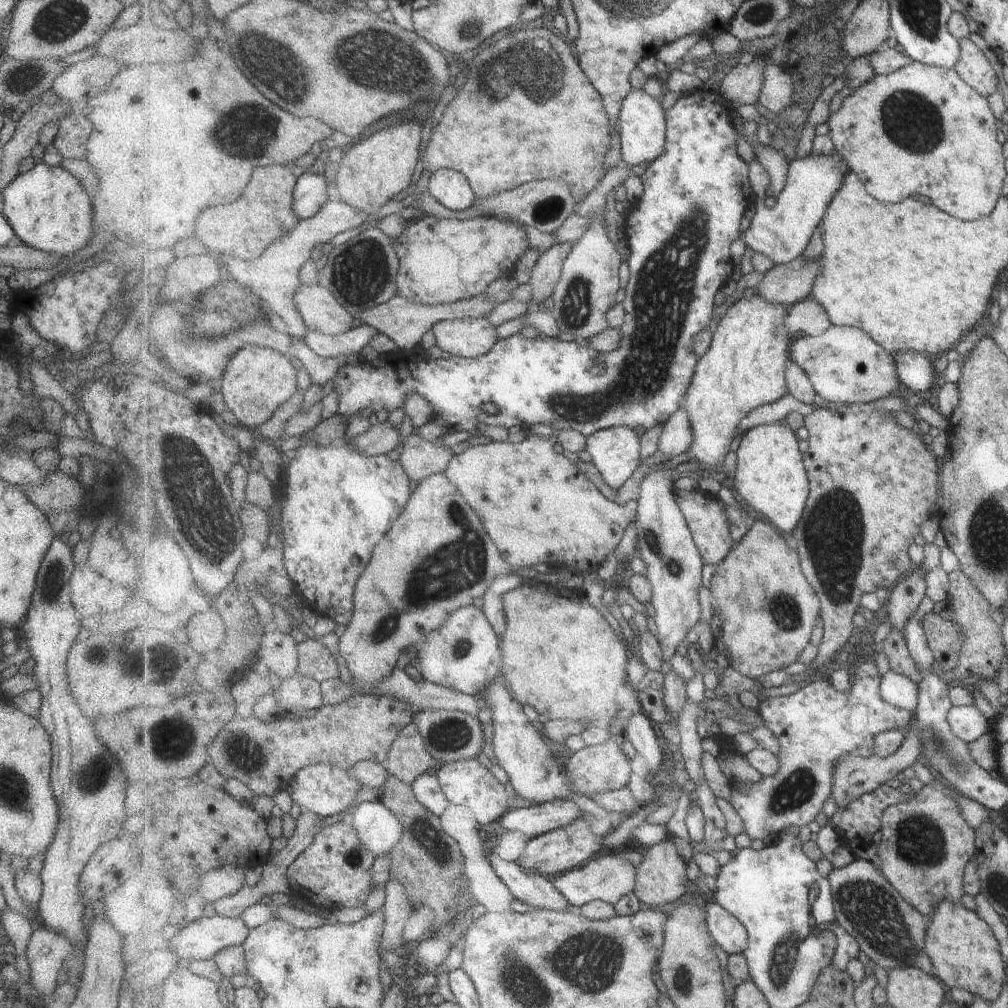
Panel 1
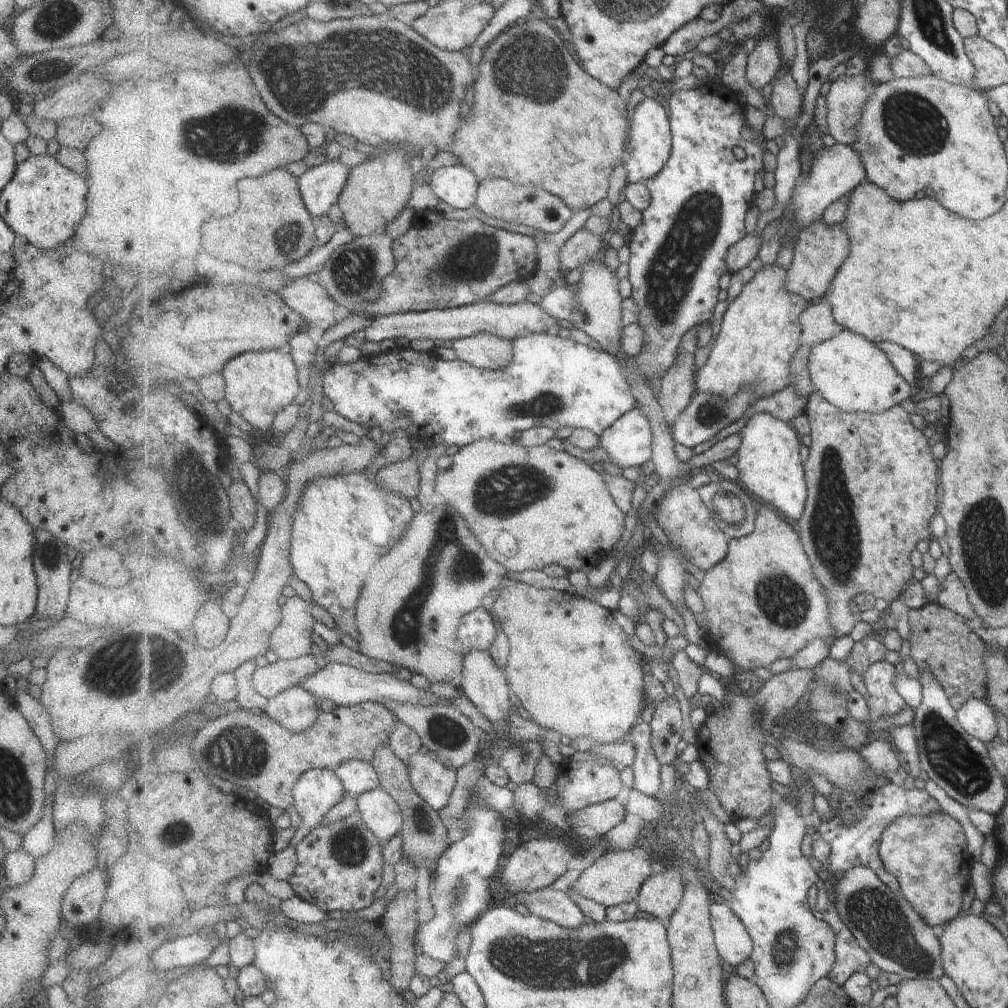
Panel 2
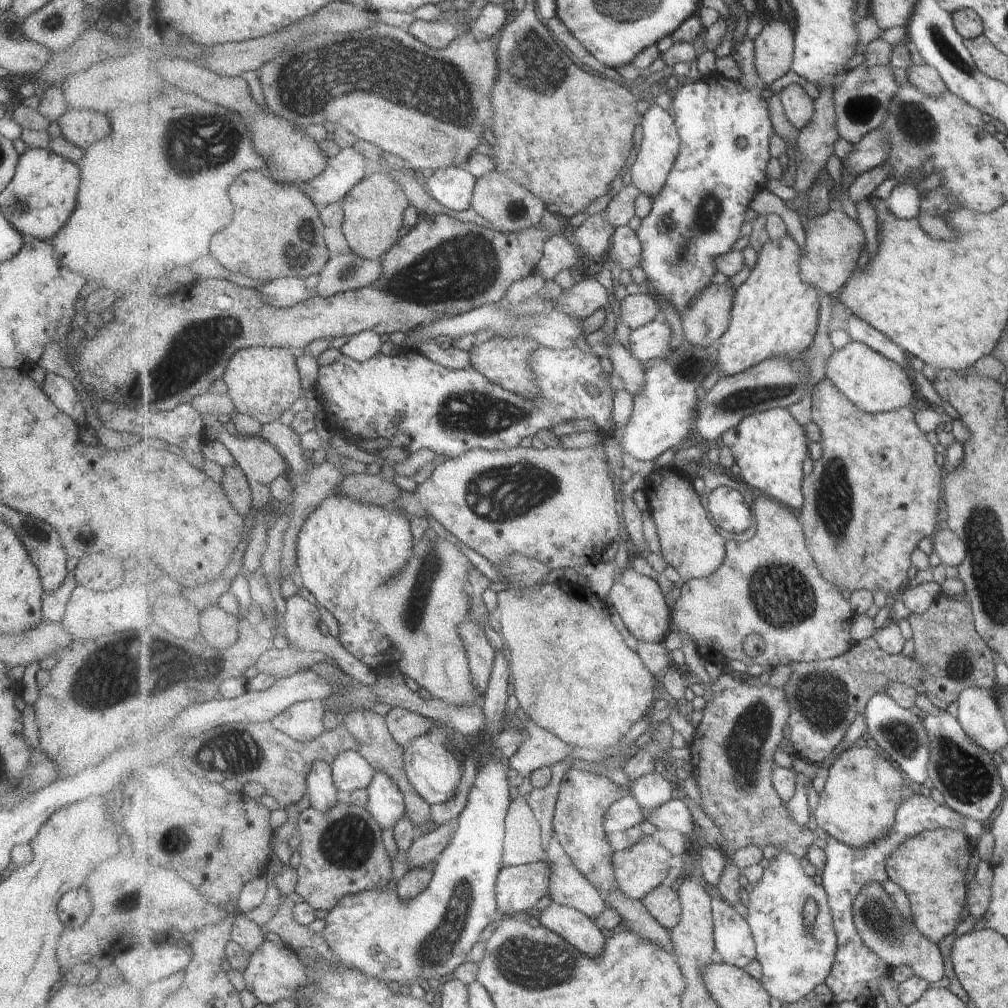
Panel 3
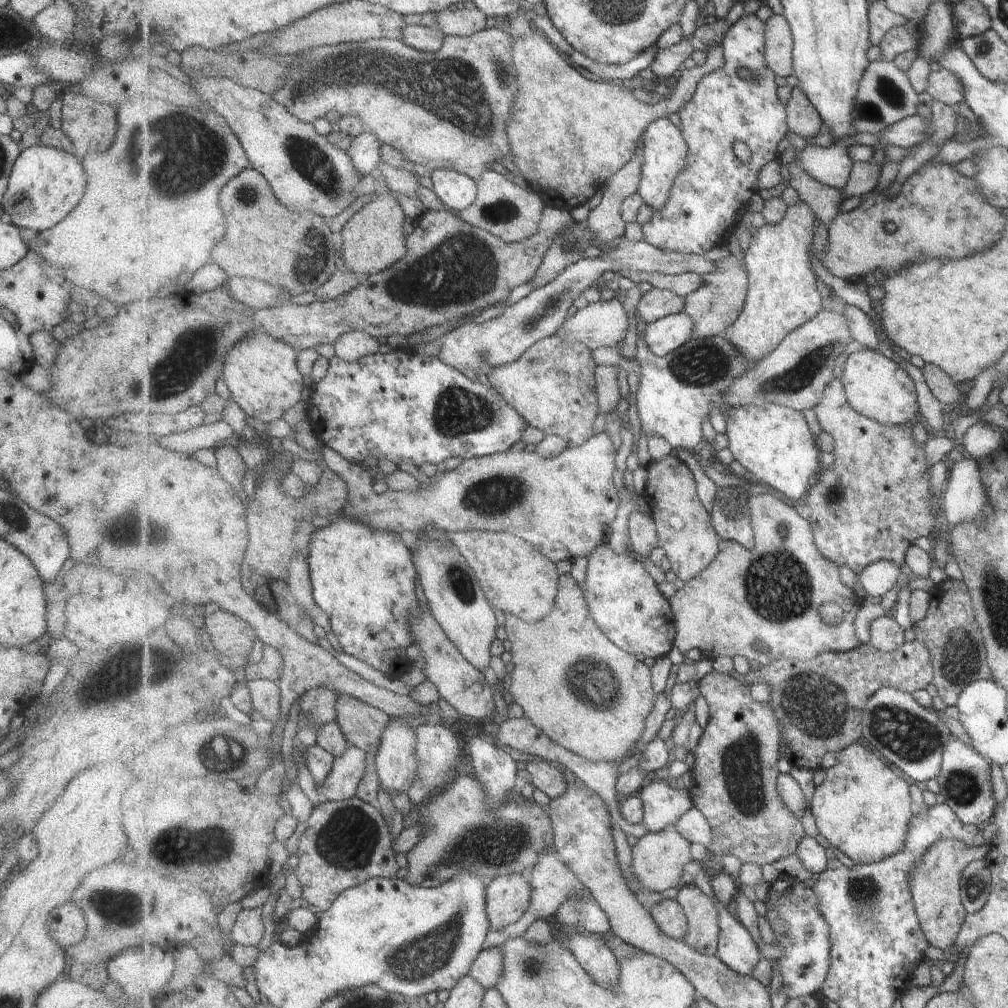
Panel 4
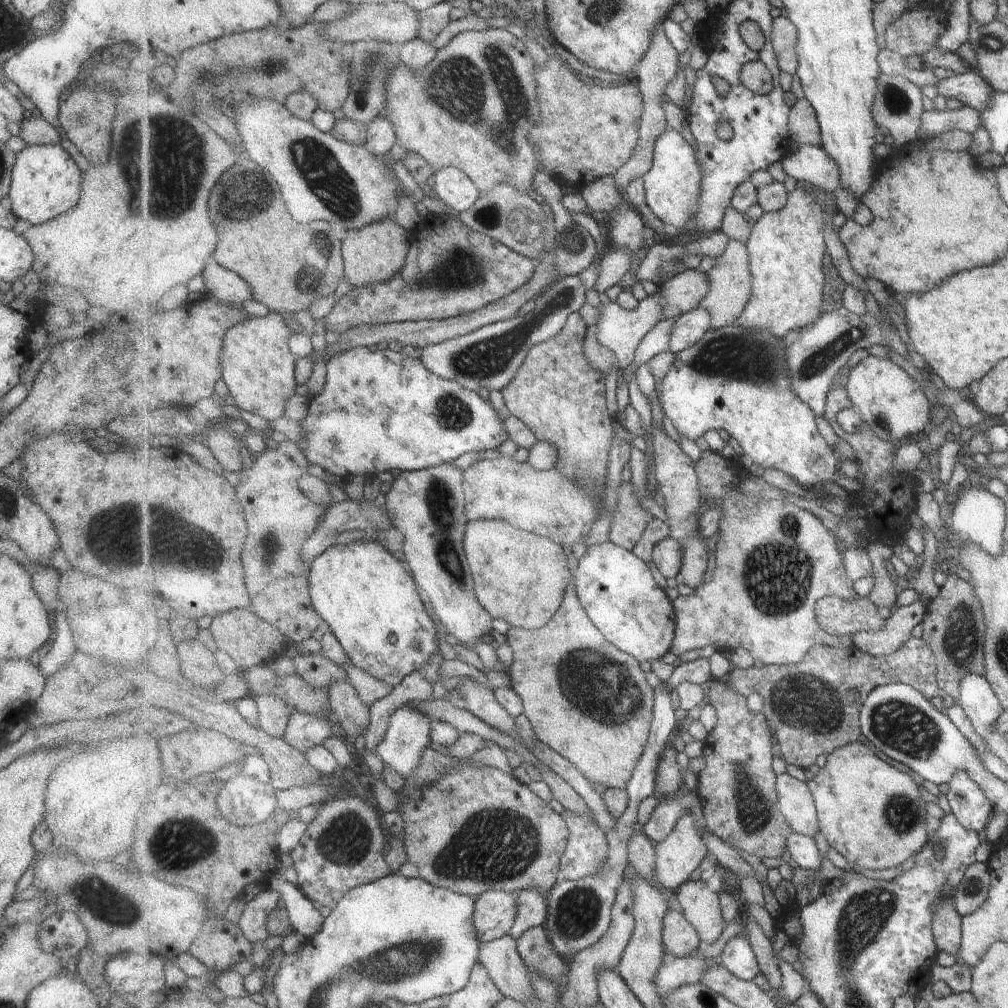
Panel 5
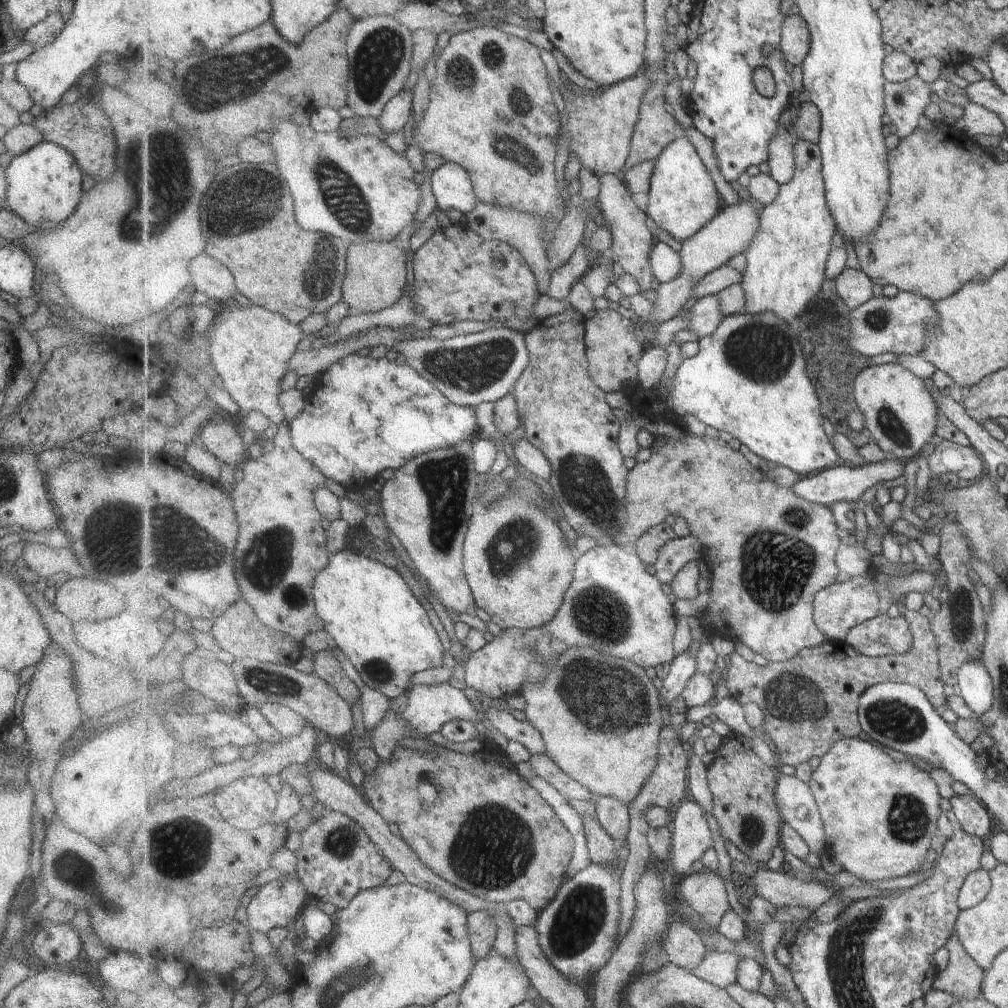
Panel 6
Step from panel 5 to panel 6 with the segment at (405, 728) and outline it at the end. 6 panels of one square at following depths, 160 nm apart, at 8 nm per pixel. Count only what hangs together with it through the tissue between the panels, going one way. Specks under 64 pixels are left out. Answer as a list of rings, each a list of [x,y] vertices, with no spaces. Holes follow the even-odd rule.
[[[449,683],[431,686],[416,684],[410,687],[408,704],[402,714],[414,728],[414,736],[417,738],[427,739],[432,734],[441,732],[442,726],[452,720],[465,719],[475,724],[486,723],[485,712],[475,710],[475,706],[469,702],[463,691]]]

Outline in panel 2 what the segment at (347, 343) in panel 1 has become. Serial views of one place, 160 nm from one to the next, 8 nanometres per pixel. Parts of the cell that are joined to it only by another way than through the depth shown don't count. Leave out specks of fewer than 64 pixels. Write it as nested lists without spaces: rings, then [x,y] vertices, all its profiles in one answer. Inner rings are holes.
[[[485,301],[462,307],[433,309],[420,313],[381,315],[375,312],[370,325],[363,331],[363,337],[378,343],[393,338],[407,338],[411,342],[415,342],[415,340],[451,340],[453,342],[482,332],[512,341],[516,338],[543,333],[557,337],[557,334],[561,332],[561,326],[557,324],[557,319],[543,310],[539,304],[523,301],[516,305],[500,305]]]

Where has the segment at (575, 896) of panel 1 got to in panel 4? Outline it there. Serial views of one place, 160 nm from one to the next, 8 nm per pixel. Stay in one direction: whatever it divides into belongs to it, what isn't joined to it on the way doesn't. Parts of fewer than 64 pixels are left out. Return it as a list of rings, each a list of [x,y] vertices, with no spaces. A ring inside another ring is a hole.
[[[675,827],[664,831],[649,832],[642,836],[637,846],[632,847],[632,867],[641,884],[649,890],[663,892],[667,889],[677,889],[683,886],[683,866],[691,862],[691,843]]]

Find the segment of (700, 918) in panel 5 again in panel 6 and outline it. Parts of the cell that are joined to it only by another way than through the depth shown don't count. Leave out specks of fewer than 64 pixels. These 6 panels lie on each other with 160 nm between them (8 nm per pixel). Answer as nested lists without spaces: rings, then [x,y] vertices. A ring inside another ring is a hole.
[[[709,869],[693,872],[679,881],[681,893],[692,908],[714,927],[718,927],[724,916],[731,911],[723,878]]]

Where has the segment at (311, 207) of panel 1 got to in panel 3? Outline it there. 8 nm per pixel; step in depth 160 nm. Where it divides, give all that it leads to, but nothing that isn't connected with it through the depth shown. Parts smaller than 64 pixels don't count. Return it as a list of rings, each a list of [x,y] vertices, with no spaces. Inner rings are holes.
[[[347,147],[328,161],[328,167],[311,181],[311,198],[317,207],[331,202],[343,202],[350,190],[357,186],[371,169],[355,148]]]

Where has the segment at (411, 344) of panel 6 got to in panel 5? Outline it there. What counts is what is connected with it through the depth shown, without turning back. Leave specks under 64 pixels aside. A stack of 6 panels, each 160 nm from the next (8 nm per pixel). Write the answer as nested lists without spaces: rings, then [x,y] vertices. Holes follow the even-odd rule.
[[[577,275],[561,277],[549,285],[530,306],[514,318],[499,321],[465,336],[433,343],[420,348],[419,360],[439,378],[455,381],[473,391],[502,392],[517,376],[531,348],[555,338],[567,324],[568,318],[585,304],[585,286]]]

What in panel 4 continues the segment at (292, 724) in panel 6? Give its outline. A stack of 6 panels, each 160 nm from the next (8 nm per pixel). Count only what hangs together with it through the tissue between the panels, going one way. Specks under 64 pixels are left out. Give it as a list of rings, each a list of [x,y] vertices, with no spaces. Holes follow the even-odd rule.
[[[261,678],[247,681],[247,684],[251,690],[255,713],[275,724],[280,714],[281,702],[281,692],[277,683]]]

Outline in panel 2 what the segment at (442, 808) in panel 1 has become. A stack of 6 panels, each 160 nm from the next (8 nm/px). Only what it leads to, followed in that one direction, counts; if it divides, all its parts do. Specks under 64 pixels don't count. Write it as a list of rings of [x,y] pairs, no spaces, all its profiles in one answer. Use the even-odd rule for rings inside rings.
[[[420,751],[411,755],[408,764],[408,773],[415,790],[438,811],[449,804],[458,783],[456,771],[439,757],[431,758],[429,754]]]

